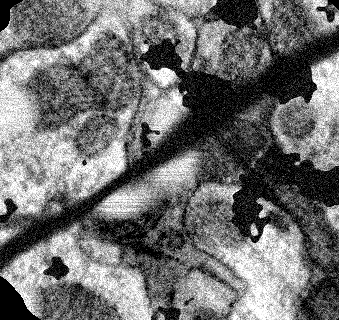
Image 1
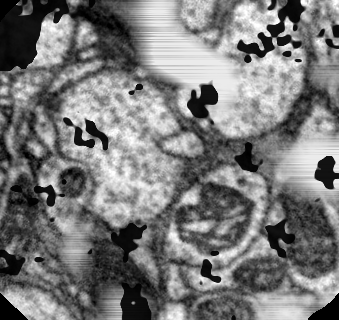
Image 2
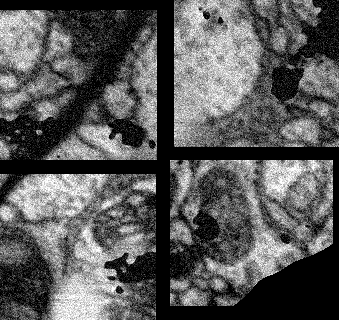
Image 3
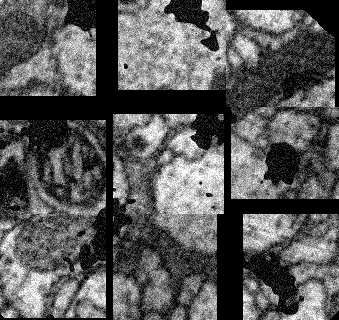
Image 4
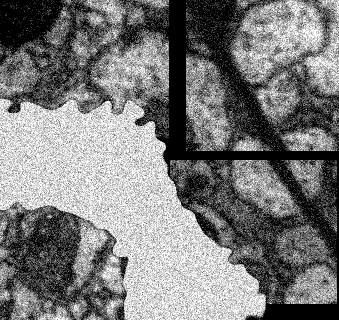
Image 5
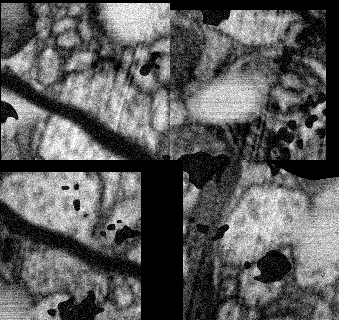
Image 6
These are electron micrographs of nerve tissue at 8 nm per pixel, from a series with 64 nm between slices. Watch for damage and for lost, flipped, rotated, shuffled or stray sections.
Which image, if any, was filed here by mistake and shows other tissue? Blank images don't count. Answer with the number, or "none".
1

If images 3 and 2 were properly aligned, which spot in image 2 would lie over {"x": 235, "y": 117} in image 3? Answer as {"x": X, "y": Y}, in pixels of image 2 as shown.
{"x": 288, "y": 128}

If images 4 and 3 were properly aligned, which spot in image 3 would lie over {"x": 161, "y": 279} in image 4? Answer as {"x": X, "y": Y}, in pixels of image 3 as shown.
{"x": 282, "y": 123}

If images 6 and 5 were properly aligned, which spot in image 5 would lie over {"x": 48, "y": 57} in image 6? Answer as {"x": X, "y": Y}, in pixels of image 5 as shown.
{"x": 78, "y": 33}

